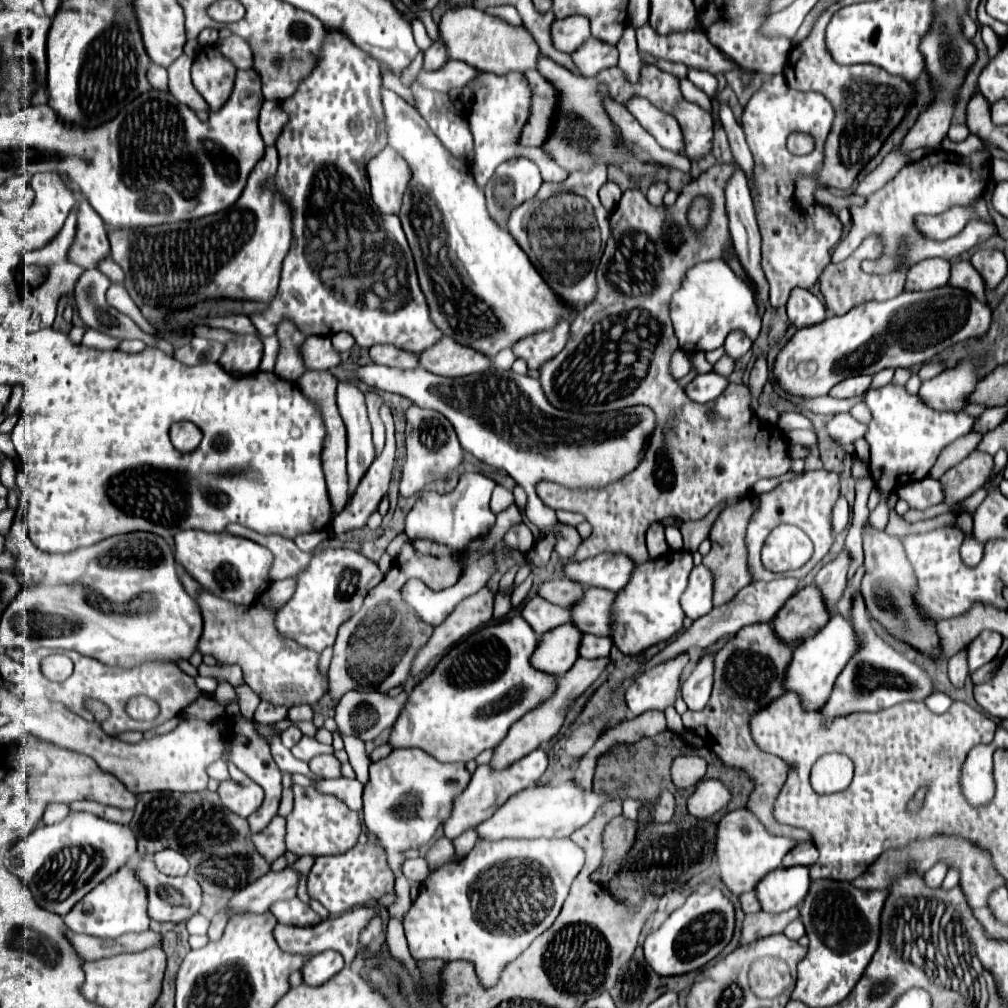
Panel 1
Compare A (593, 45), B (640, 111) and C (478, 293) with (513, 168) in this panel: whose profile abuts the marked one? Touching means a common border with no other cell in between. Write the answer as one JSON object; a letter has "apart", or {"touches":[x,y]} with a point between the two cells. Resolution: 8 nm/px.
{"A":"apart","B":"apart","C":{"touches":[489,213]}}

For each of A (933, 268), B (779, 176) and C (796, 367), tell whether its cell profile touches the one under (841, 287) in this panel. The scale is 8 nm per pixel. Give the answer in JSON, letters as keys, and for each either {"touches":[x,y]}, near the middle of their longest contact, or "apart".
{"A":{"touches":[905,278]},"B":{"touches":[821,272]},"C":{"touches":[866,302]}}

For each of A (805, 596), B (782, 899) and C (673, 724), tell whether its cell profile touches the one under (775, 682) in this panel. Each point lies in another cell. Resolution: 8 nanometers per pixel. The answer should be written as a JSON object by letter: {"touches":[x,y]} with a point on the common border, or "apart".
{"A":{"touches":[778,638]},"B":{"touches":[795,865]},"C":{"touches":[682,722]}}

